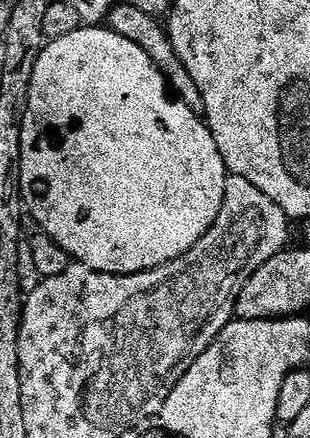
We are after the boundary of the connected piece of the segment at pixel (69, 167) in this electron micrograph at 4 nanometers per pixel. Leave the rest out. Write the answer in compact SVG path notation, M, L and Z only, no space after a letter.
M83 27L72 31L72 35L60 35L60 39L47 41L40 59L36 59L36 71L32 71L28 111L24 115L24 131L20 135L22 204L25 212L34 216L37 228L68 251L71 262L97 273L132 275L172 263L172 259L180 259L180 255L188 252L216 223L216 215L220 215L220 207L224 203L227 176L220 147L216 147L216 139L205 120L192 107L178 100L153 59L136 47L132 39L124 39L124 35L116 35L108 27Z

